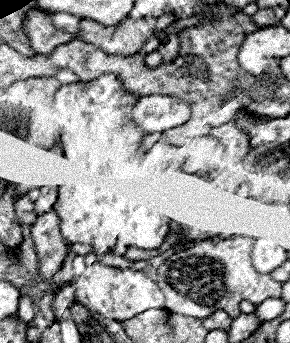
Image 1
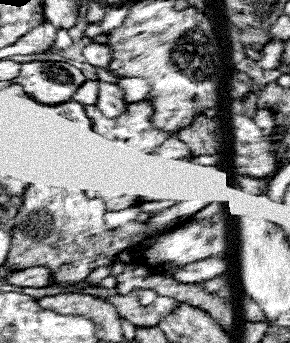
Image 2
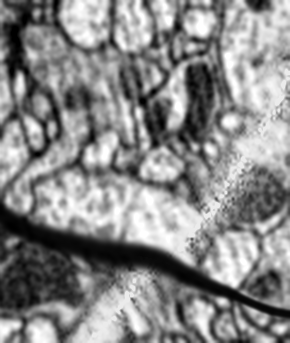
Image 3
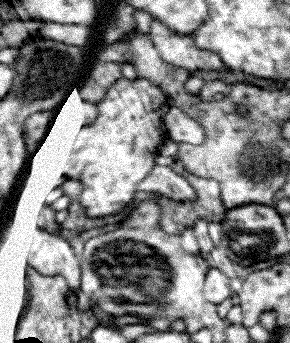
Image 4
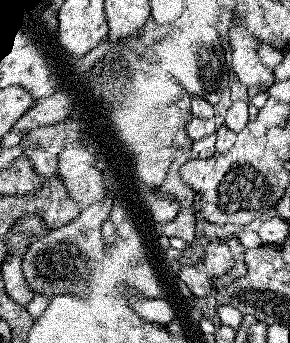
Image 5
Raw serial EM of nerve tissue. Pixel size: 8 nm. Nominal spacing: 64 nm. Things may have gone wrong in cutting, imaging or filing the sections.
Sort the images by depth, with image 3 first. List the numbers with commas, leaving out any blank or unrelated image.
3, 1, 4, 5, 2

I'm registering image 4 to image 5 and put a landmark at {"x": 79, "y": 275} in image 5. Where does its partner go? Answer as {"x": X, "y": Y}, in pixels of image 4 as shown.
{"x": 41, "y": 89}

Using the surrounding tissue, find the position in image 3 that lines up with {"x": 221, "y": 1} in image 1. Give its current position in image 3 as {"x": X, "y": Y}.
{"x": 22, "y": 32}

